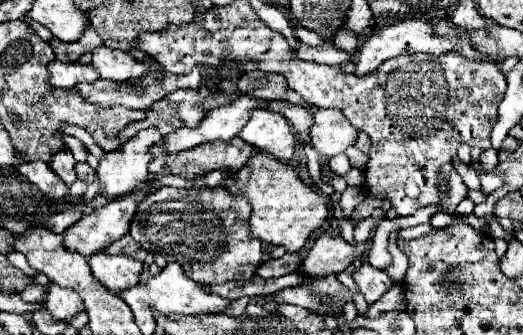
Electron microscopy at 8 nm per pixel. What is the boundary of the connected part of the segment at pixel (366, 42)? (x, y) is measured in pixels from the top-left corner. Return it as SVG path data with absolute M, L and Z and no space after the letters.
M402 20L394 26L384 26L384 28L378 28L376 34L372 34L370 38L364 38L362 40L362 48L358 52L358 60L356 60L356 76L362 76L362 74L368 74L372 70L376 70L384 60L390 60L390 58L396 58L400 54L416 54L416 52L428 52L428 54L446 54L446 52L460 52L464 58L468 60L484 60L484 62L498 62L498 58L490 58L490 56L484 56L480 54L472 42L468 38L452 38L452 40L446 40L446 38L440 38L434 34L432 30L432 24L430 20Z

